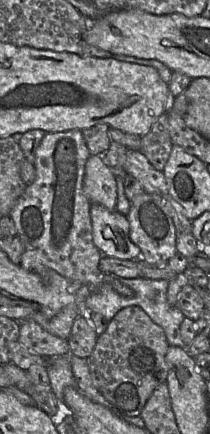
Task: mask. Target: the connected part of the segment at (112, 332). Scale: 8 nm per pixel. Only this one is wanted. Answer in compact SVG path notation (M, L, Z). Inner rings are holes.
M130 306L120 310L109 321L105 332L98 335L95 348L87 358L95 387L119 412L126 416L139 417L154 390L167 381L169 368L165 356L169 347L164 330L140 307Z

